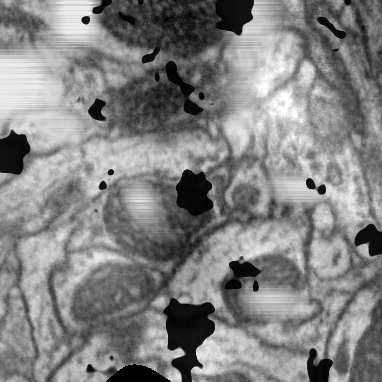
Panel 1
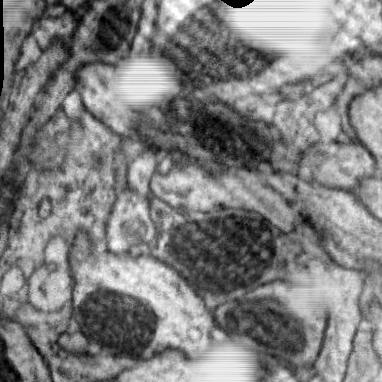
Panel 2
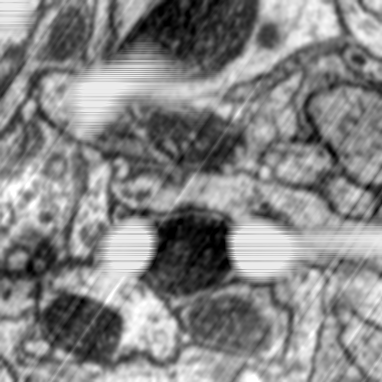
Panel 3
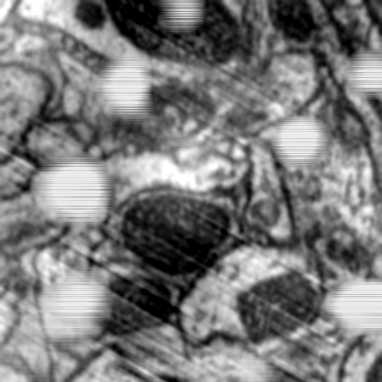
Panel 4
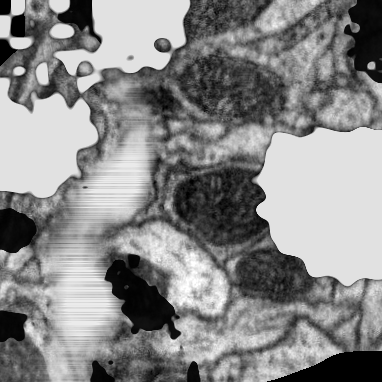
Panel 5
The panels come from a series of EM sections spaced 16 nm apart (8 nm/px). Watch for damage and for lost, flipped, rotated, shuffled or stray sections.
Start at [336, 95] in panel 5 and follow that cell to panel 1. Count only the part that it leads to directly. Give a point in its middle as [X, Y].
[41, 131]

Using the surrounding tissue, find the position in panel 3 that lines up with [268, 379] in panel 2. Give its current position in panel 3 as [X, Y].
[235, 378]

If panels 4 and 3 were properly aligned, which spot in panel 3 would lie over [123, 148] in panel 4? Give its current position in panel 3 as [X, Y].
[237, 169]

